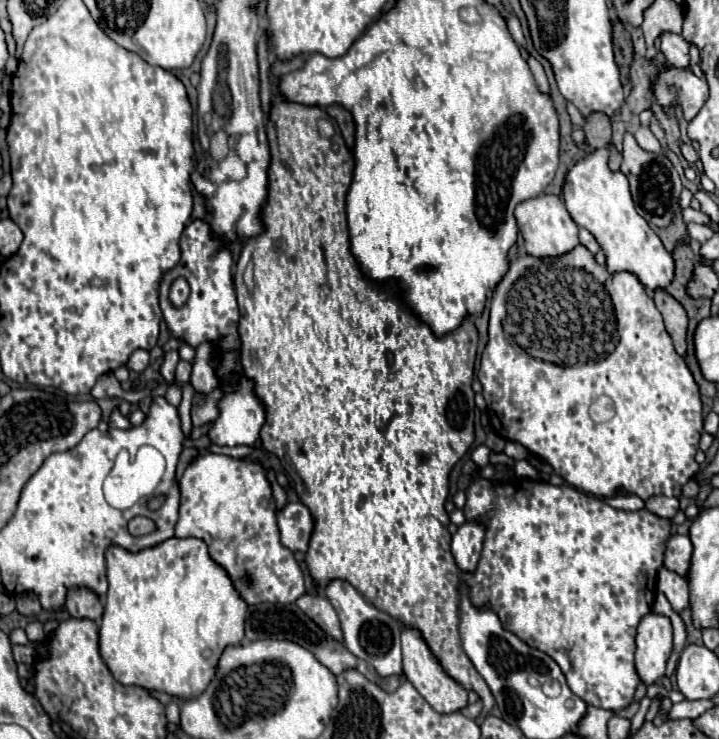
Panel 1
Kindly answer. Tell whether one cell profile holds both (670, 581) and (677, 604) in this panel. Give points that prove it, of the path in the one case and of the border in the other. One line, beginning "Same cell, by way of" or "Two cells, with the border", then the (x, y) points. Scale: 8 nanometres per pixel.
Same cell, by way of (670, 595)

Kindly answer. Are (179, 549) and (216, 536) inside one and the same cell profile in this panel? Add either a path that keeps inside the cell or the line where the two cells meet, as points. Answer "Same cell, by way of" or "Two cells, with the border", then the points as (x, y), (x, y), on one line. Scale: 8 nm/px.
Two cells, with the border (174, 537), (178, 539), (198, 538), (203, 540), (208, 548), (210, 559), (213, 559), (214, 563), (218, 565)

